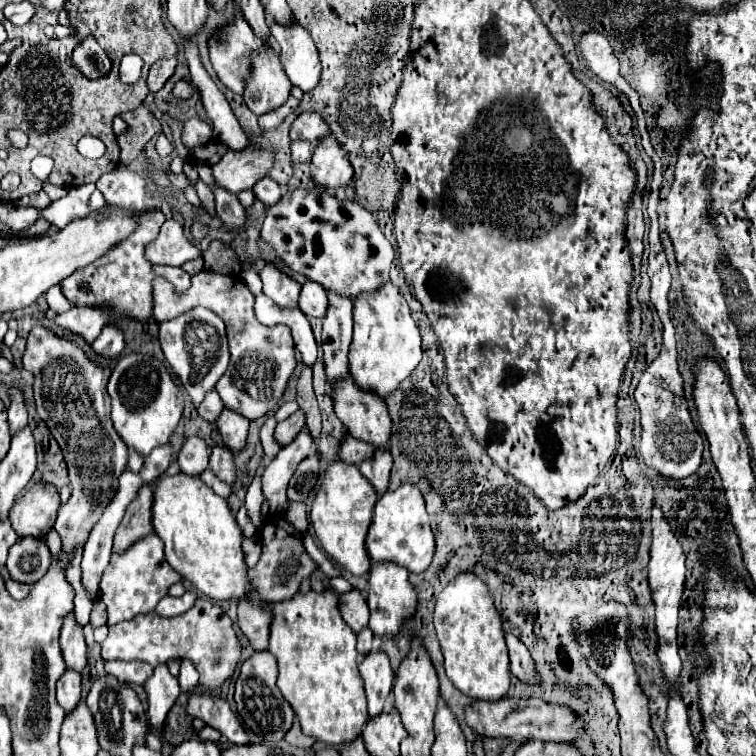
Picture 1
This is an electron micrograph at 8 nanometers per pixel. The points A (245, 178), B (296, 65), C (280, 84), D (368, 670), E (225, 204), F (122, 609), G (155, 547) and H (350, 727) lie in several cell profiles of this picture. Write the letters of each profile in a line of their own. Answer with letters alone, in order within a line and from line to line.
A
B
C
D
E
F G
H

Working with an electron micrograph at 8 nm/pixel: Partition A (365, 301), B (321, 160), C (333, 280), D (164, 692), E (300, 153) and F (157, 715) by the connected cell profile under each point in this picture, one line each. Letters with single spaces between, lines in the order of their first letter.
A
B
C
D F
E

